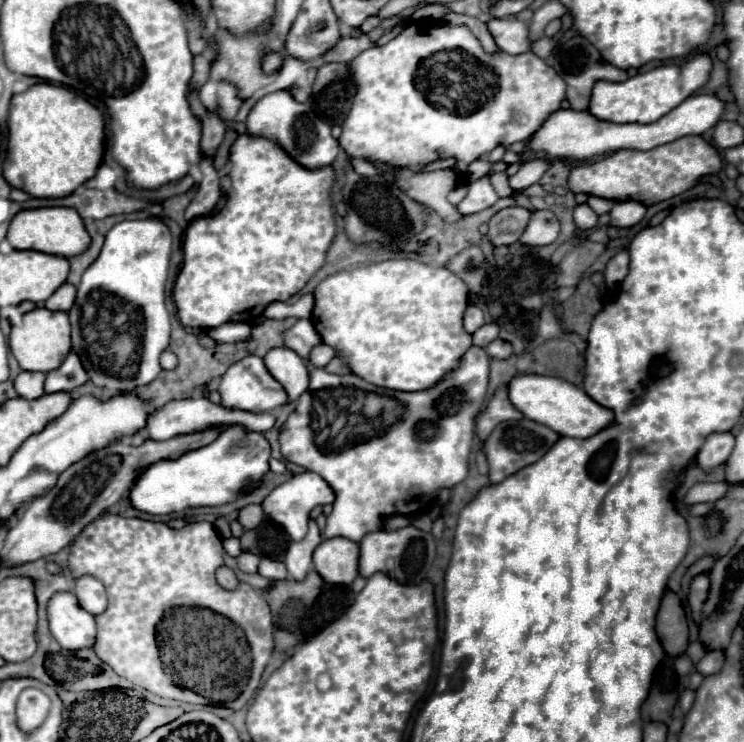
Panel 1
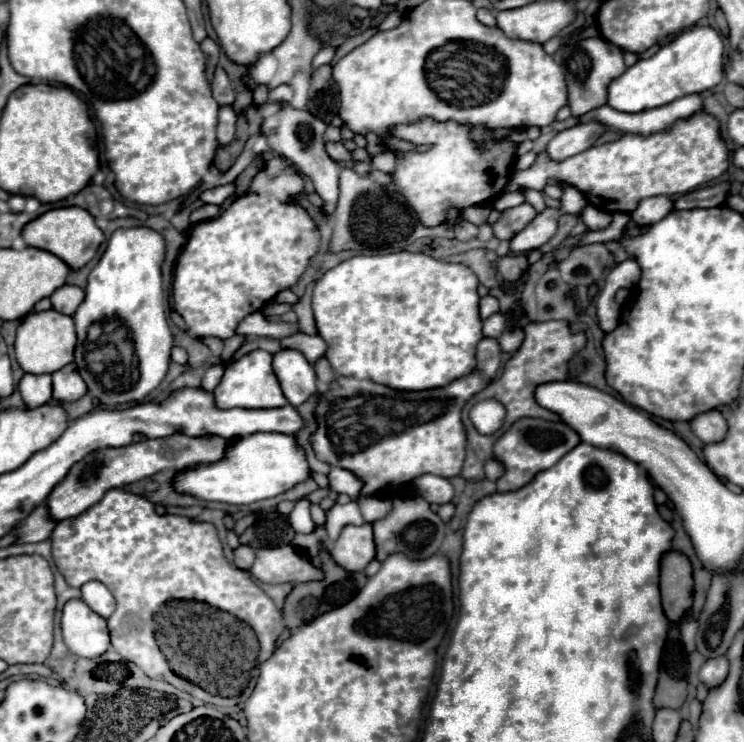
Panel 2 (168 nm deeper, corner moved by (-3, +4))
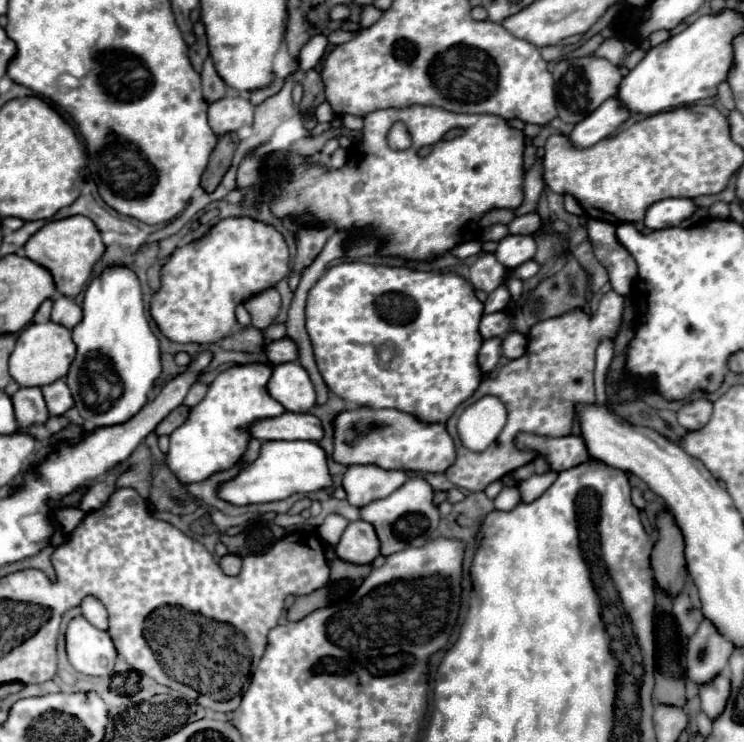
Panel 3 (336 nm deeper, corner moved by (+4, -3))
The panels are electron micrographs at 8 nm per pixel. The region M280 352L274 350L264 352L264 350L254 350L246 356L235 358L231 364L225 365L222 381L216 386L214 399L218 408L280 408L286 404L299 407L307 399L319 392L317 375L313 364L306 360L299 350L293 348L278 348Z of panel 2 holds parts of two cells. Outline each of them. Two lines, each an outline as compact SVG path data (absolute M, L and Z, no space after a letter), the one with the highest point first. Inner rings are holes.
M278 348L273 352L273 369L278 383L289 404L299 407L319 392L317 375L313 364L299 350Z
M254 350L254 352L246 354L246 356L242 356L240 360L238 356L231 364L225 365L226 369L222 381L218 383L213 391L218 408L263 409L280 408L289 404L278 383L272 362L272 351L269 351L268 354L264 350Z

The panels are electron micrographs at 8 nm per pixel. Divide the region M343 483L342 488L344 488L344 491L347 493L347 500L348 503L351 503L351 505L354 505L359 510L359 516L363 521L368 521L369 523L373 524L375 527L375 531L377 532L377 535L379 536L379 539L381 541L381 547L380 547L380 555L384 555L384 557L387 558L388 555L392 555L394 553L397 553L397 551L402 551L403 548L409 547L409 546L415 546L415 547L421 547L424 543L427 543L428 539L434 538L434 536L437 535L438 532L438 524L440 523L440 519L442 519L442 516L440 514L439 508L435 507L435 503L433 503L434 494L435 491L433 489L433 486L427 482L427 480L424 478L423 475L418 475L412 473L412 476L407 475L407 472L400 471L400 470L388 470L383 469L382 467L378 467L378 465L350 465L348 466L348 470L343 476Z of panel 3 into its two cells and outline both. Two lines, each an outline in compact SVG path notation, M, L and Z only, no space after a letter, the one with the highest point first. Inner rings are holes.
M350 465L342 479L348 503L358 508L391 495L402 487L408 475L405 471L383 469L378 465Z
M412 473L402 487L391 495L371 501L358 507L363 521L373 524L381 541L380 555L388 555L402 551L409 546L421 547L428 539L434 538L438 532L438 524L442 516L439 508L433 503L435 491L423 475Z

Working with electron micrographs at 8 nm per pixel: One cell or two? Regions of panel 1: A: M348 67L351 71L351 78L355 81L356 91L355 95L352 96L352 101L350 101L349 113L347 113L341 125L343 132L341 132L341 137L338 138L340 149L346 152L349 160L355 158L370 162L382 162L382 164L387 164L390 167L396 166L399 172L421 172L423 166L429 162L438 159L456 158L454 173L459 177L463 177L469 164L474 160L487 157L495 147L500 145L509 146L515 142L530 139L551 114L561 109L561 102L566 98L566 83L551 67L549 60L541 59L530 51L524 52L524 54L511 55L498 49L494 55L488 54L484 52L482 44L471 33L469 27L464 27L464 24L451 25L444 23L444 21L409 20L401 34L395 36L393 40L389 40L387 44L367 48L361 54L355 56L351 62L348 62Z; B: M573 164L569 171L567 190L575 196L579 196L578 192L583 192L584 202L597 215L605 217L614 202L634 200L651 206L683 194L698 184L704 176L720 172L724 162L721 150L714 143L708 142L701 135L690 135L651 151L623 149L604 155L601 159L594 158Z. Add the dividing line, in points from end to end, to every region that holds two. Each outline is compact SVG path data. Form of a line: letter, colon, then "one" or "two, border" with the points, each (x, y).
A: one
B: two, border (585, 198), (594, 195), (614, 201)

